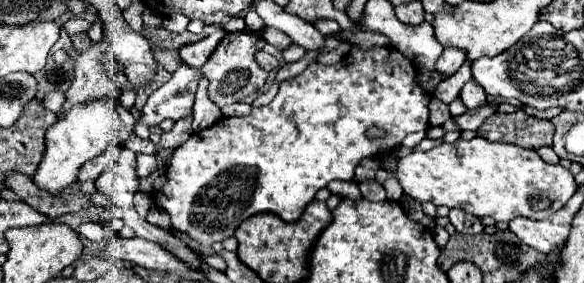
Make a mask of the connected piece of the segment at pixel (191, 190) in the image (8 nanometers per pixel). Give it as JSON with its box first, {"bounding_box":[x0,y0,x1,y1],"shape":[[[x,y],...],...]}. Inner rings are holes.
{"bounding_box":[152,47,430,245],"shape":[[[374,47],[374,49],[368,49],[368,51],[362,51],[362,49],[352,49],[348,53],[348,59],[344,57],[340,63],[336,65],[320,65],[320,63],[310,63],[306,67],[306,71],[302,71],[300,75],[296,75],[294,79],[288,79],[288,81],[282,81],[280,83],[280,91],[278,95],[264,107],[258,107],[258,109],[252,109],[248,115],[244,117],[222,117],[218,119],[214,125],[202,129],[202,131],[196,131],[190,135],[190,139],[178,147],[172,155],[172,161],[170,165],[166,167],[166,183],[152,193],[154,197],[154,203],[158,209],[166,211],[170,215],[170,223],[172,223],[172,229],[188,235],[190,239],[198,241],[200,245],[212,245],[216,241],[224,241],[228,237],[234,235],[236,227],[246,221],[248,217],[252,215],[258,215],[258,213],[274,213],[278,215],[282,221],[298,221],[304,207],[316,197],[316,193],[326,187],[330,181],[334,179],[340,179],[340,181],[352,181],[354,179],[354,169],[358,165],[360,159],[364,157],[374,157],[378,151],[382,149],[394,149],[402,143],[402,139],[408,135],[408,133],[414,133],[414,131],[426,131],[430,125],[428,125],[428,103],[430,103],[430,95],[420,89],[420,85],[414,81],[414,75],[416,75],[416,67],[412,65],[412,61],[408,57],[404,57],[398,49],[392,49],[392,47]],[[368,127],[380,127],[384,129],[388,135],[380,141],[368,141],[366,137],[366,129]]]}

